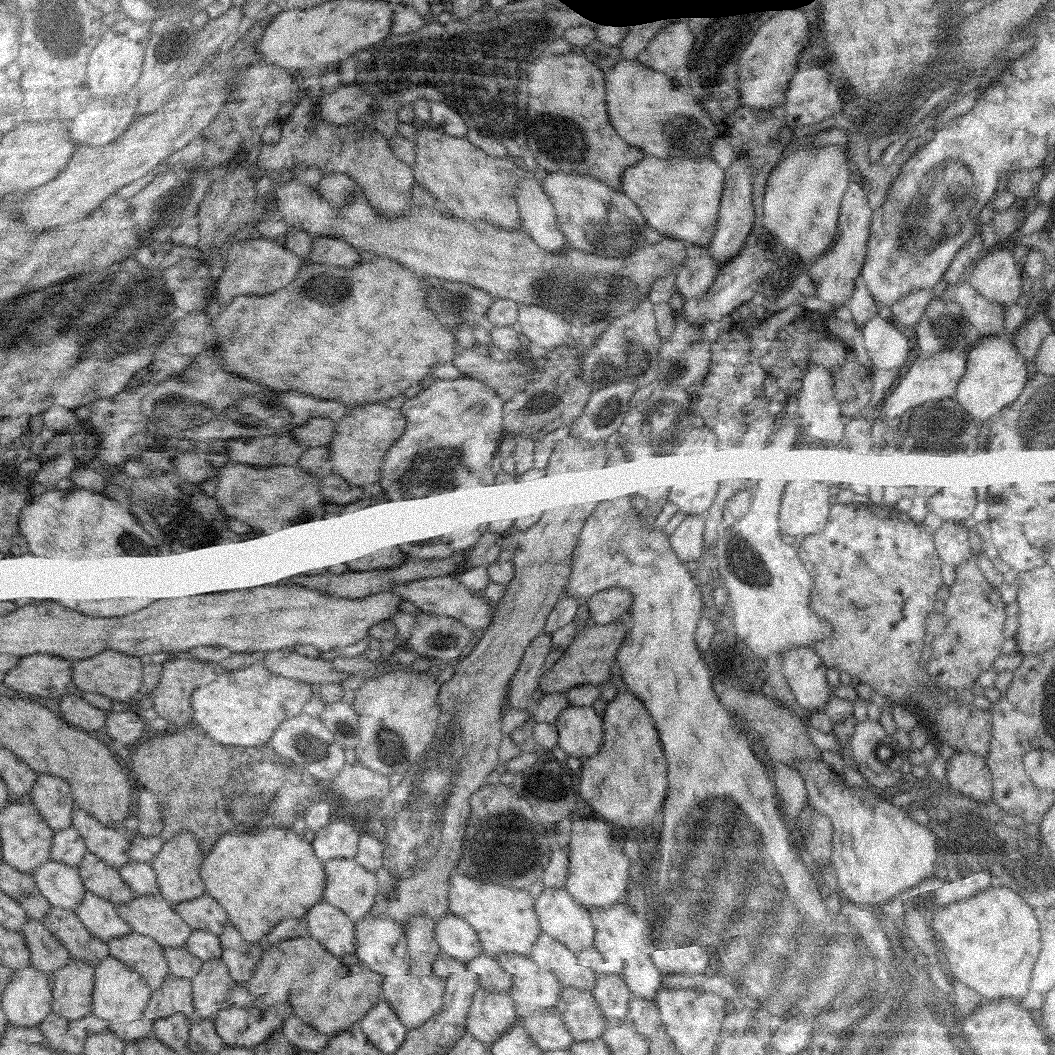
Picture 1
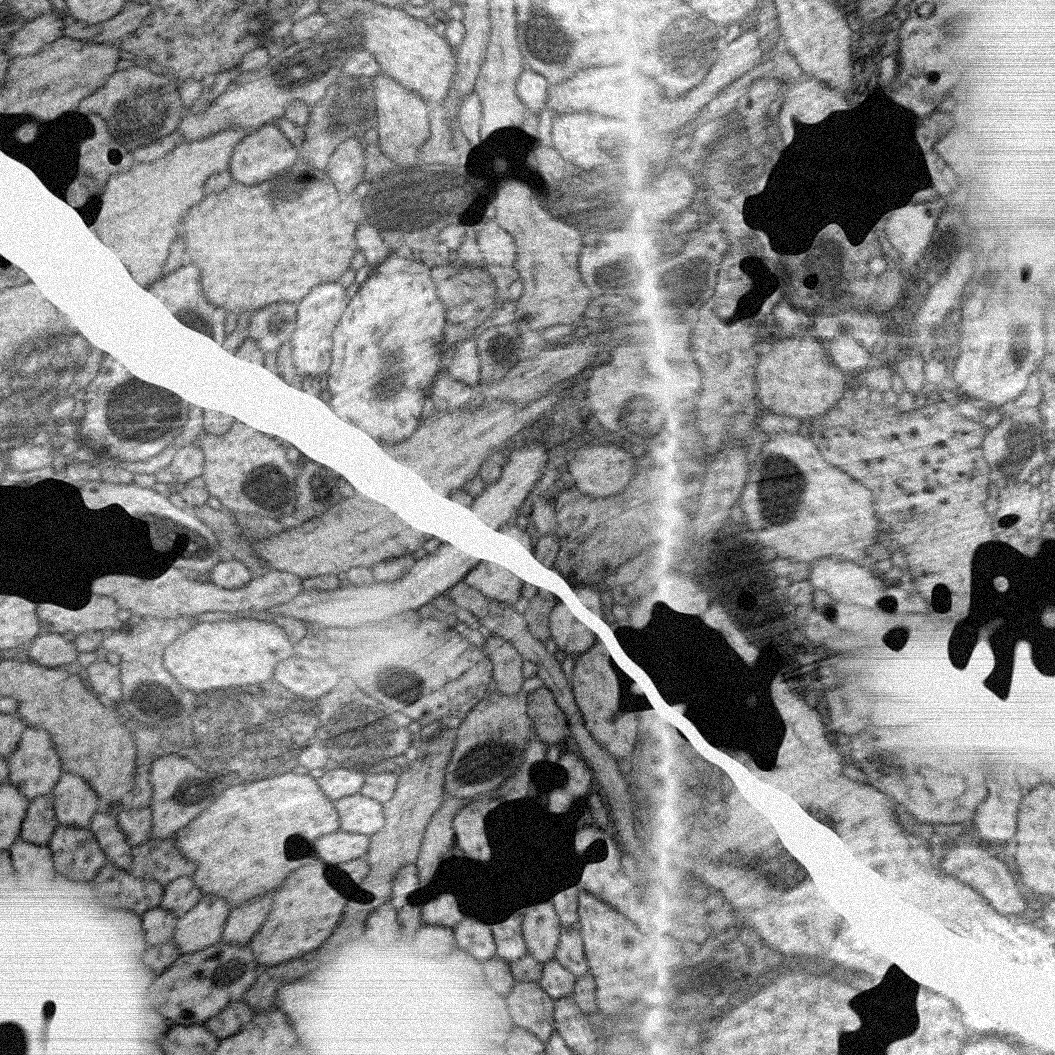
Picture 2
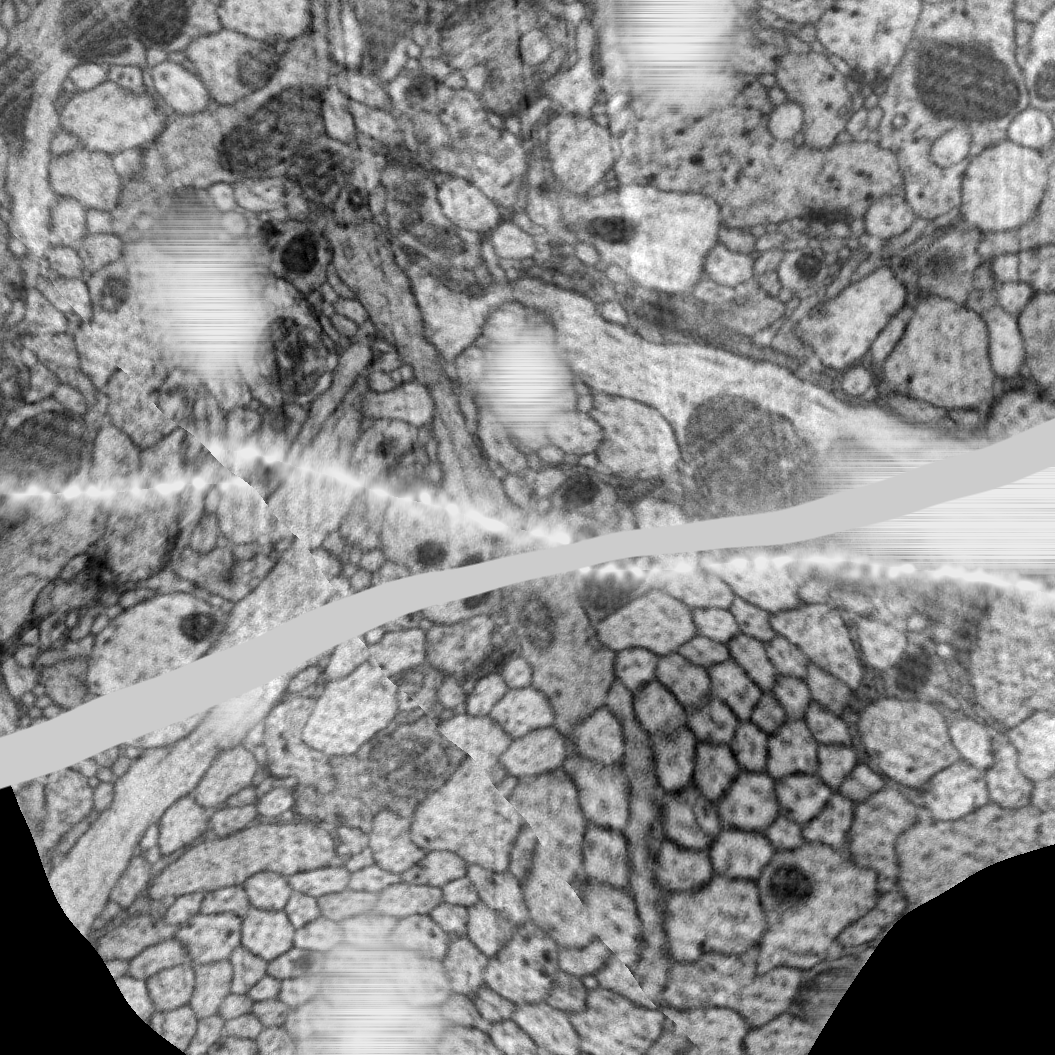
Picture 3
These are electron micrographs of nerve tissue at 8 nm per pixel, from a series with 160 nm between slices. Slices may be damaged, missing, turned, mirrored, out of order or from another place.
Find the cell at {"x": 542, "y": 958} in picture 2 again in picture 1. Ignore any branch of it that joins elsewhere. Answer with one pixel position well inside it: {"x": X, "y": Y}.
{"x": 612, "y": 994}

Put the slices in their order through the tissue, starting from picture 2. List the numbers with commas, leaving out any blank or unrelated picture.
2, 3, 1

